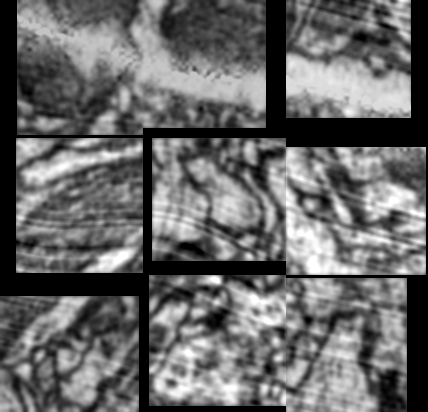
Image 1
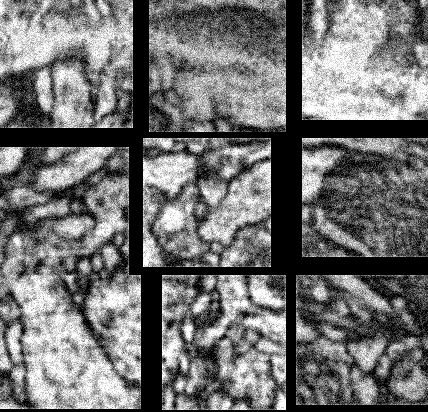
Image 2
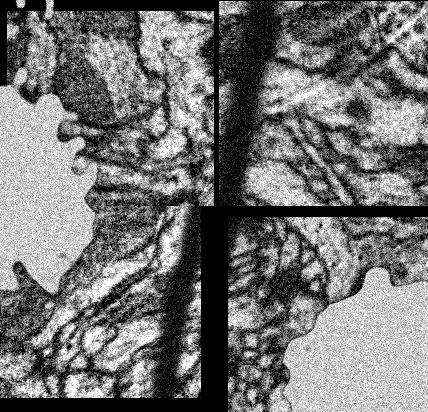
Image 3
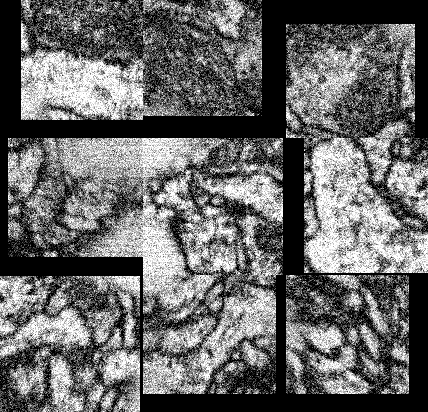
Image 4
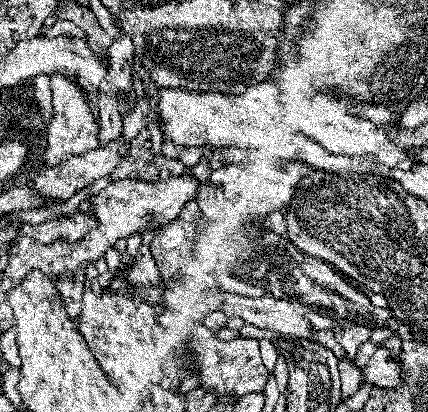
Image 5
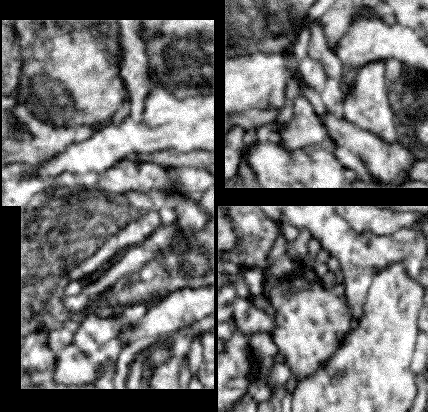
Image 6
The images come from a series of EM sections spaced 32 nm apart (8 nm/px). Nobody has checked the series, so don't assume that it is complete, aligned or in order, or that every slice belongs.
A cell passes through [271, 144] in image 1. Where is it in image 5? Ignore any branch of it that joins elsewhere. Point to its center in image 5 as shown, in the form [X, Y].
[140, 165]

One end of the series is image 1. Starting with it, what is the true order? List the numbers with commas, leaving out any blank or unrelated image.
1, 3, 4, 6, 5, 2

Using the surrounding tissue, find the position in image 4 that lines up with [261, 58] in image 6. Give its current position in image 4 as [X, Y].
[62, 56]

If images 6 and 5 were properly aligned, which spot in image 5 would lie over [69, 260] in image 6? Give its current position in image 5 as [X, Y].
[381, 277]

